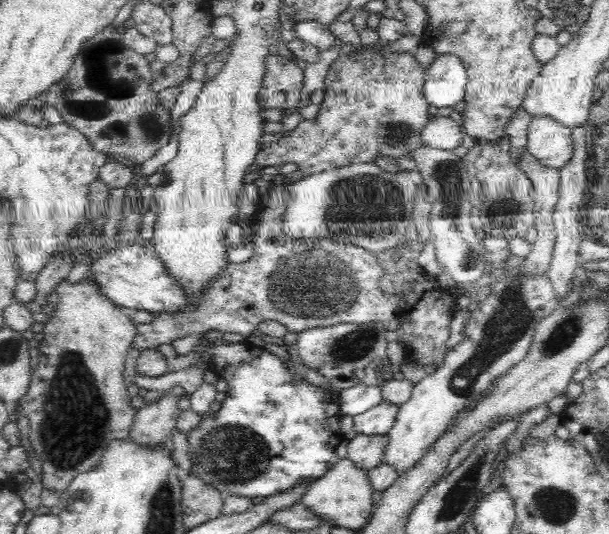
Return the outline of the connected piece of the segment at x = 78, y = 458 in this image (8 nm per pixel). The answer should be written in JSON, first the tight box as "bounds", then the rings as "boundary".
{"bounds":[18,278,137,492],"boundary":[[[62,278],[52,289],[58,295],[58,301],[53,315],[44,323],[44,342],[37,348],[40,364],[31,372],[28,390],[18,401],[18,407],[21,414],[29,419],[30,443],[42,465],[43,486],[63,492],[76,475],[98,466],[108,445],[130,435],[137,410],[130,405],[124,371],[128,348],[134,342],[137,325],[132,320],[132,312],[105,299],[93,280],[86,278],[72,282]]]}

